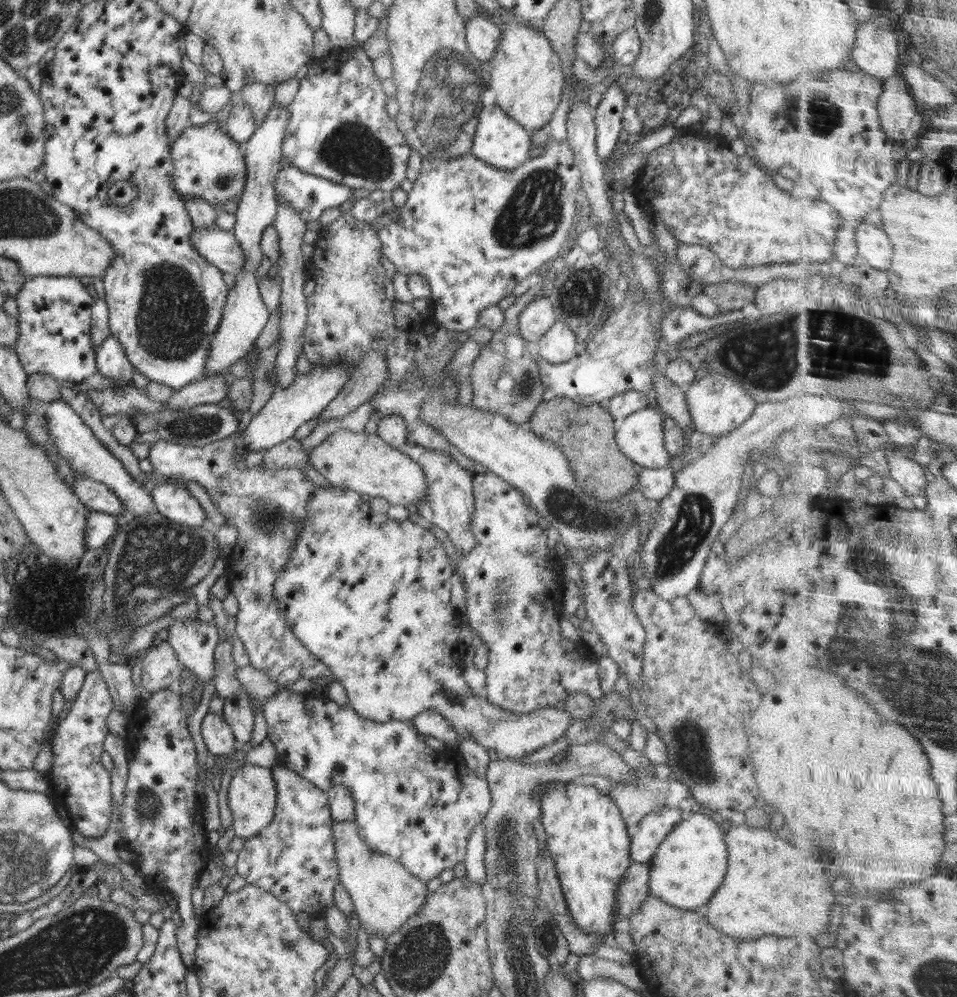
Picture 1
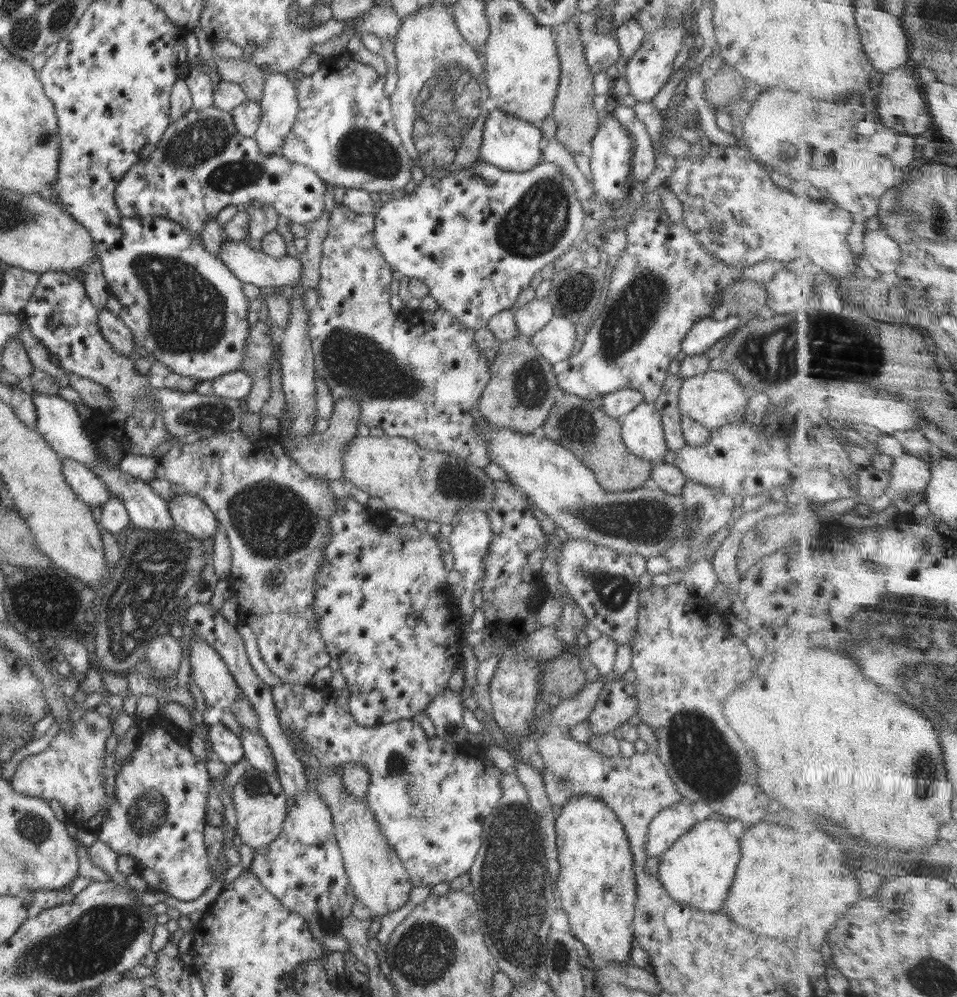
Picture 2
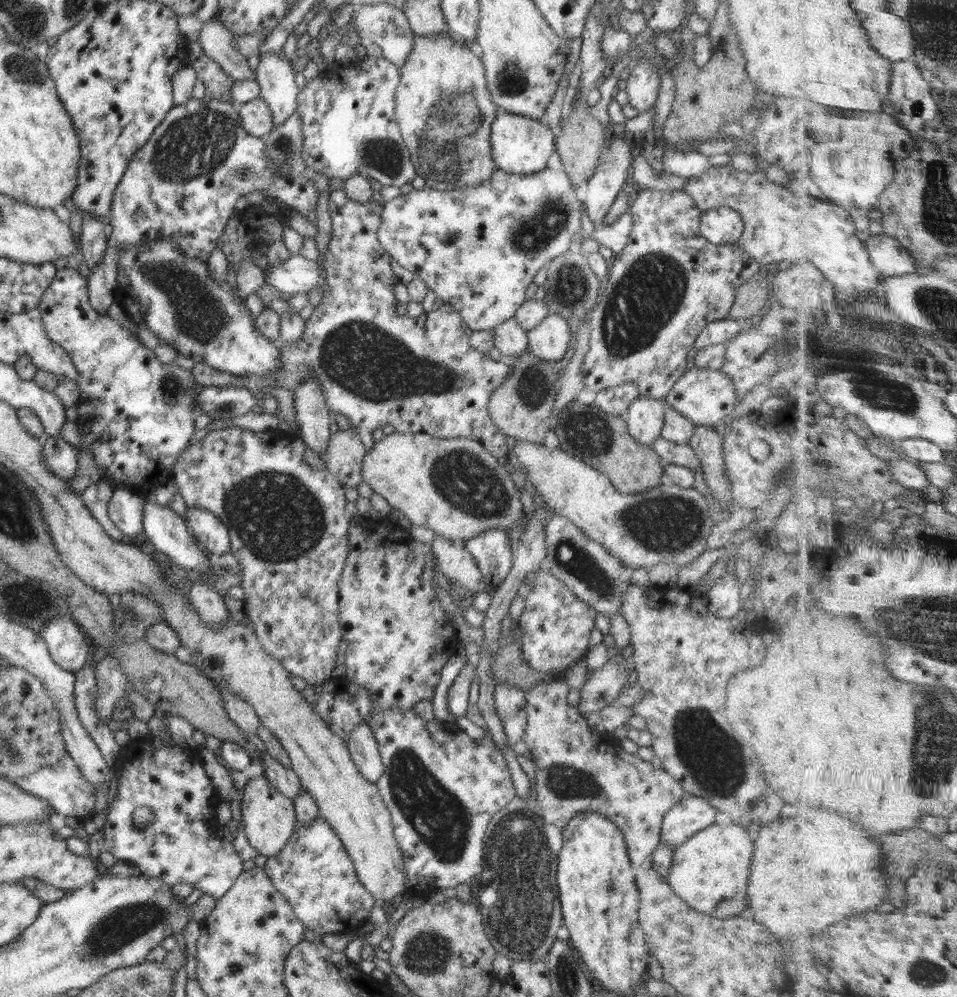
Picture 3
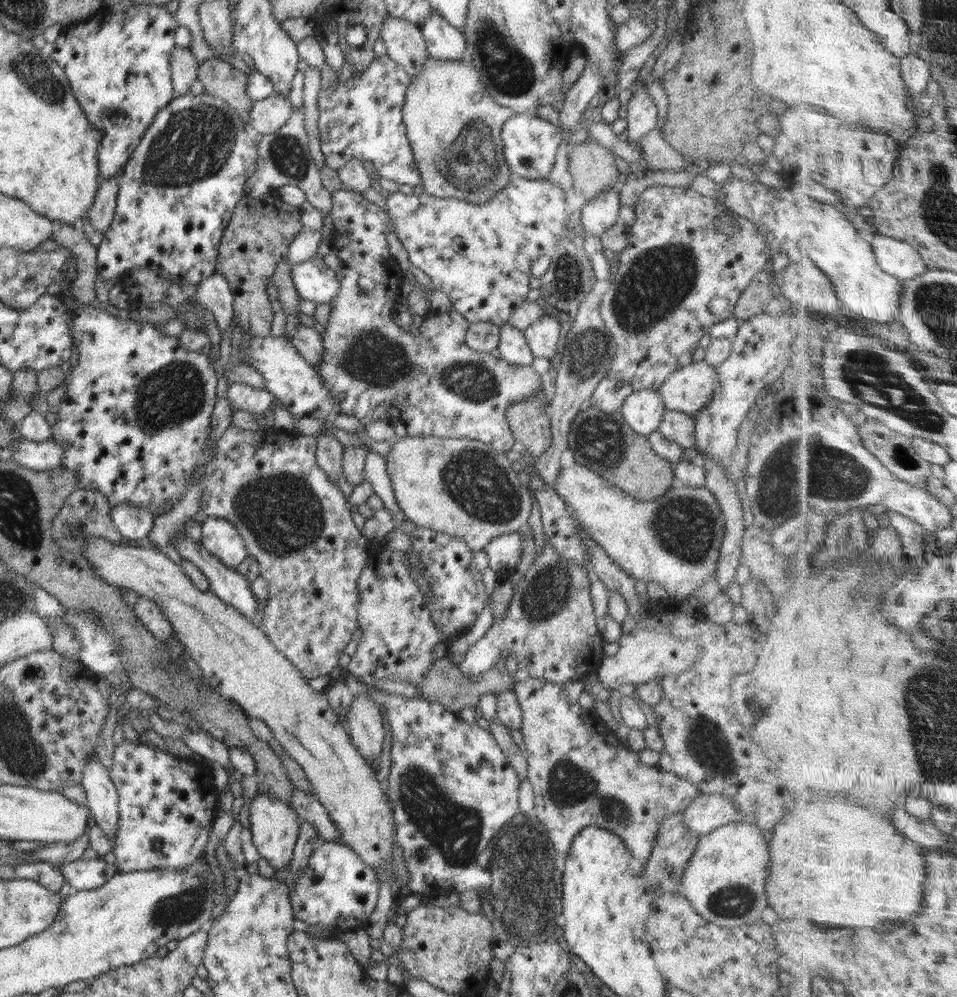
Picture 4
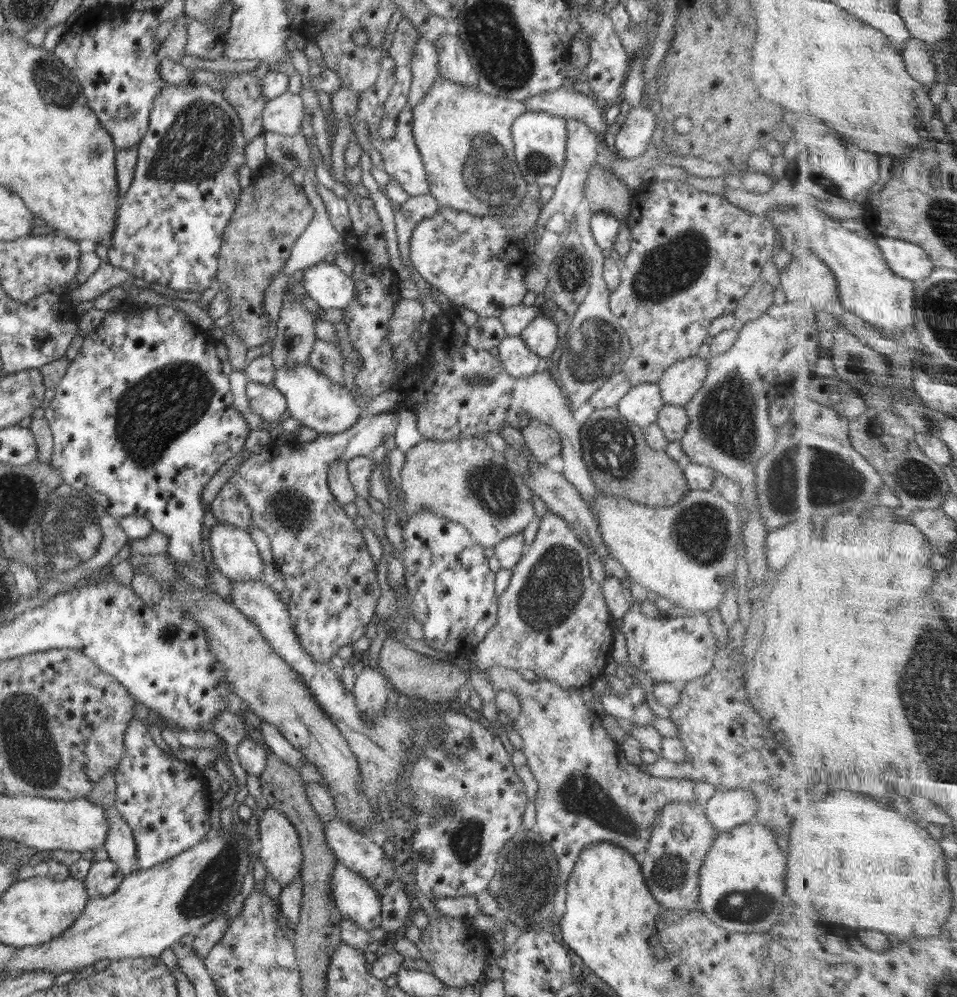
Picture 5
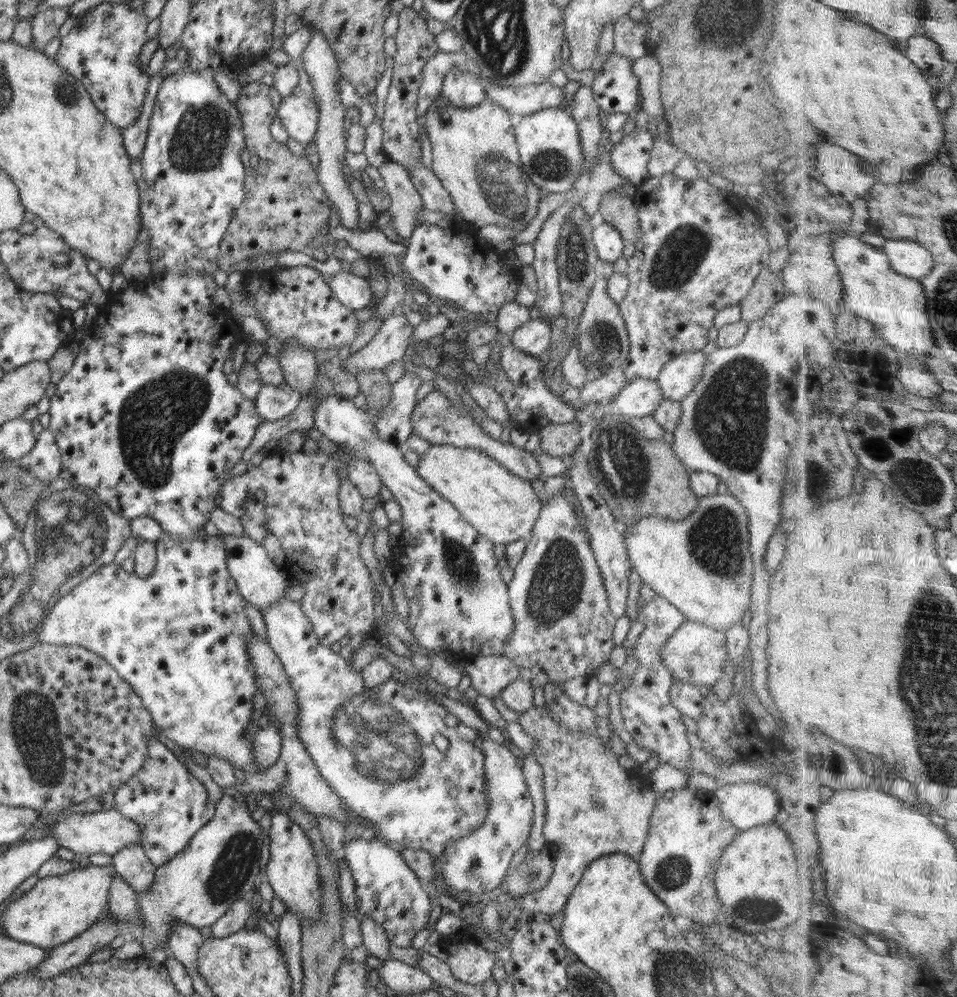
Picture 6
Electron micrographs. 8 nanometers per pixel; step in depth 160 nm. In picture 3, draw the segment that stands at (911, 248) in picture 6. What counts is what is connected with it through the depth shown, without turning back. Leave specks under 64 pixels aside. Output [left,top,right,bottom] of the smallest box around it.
[867,235,918,277]

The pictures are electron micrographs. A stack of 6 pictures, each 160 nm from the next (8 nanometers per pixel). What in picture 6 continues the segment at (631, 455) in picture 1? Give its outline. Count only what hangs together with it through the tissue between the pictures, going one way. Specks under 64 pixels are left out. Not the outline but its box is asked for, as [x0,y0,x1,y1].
[612,378,662,418]

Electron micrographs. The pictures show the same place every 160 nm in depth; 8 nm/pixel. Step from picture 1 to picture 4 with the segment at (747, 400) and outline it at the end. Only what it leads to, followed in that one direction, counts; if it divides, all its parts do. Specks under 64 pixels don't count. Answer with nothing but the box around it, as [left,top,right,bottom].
[660,361,716,416]

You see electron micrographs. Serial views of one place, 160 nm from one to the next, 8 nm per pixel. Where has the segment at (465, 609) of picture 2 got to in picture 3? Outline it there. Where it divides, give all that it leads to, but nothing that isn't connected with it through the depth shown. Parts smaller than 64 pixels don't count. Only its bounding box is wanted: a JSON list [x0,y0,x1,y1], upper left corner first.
[463,528,513,587]

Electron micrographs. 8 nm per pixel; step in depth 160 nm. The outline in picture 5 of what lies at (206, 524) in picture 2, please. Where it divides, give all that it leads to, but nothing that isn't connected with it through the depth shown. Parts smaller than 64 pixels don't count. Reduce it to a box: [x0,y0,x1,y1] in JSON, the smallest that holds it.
[209,524,265,581]

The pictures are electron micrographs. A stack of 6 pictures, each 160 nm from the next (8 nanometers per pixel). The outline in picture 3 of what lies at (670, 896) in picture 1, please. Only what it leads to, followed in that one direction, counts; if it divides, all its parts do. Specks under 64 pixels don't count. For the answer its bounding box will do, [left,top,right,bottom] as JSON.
[664,823,754,918]

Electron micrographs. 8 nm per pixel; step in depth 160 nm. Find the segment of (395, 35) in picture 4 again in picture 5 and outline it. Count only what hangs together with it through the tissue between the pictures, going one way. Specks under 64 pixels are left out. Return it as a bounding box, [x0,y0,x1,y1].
[407,37,440,110]

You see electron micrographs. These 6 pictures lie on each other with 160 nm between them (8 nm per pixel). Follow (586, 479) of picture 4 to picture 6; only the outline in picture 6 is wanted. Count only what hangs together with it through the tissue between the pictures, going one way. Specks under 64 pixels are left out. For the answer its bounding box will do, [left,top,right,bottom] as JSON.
[623,492,753,631]

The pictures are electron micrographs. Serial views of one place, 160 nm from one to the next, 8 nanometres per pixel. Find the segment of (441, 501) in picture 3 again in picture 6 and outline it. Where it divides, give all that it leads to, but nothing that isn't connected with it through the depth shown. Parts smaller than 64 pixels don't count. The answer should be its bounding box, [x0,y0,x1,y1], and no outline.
[416,445,541,544]

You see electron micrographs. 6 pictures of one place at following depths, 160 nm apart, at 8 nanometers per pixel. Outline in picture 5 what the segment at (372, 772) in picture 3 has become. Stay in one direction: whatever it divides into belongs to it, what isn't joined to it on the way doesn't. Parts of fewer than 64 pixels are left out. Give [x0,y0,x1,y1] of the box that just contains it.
[352,666,388,717]

